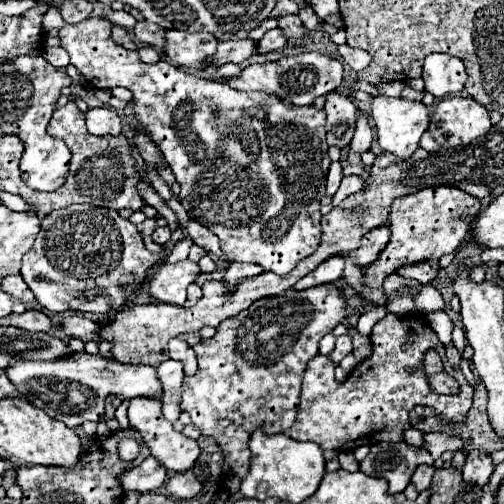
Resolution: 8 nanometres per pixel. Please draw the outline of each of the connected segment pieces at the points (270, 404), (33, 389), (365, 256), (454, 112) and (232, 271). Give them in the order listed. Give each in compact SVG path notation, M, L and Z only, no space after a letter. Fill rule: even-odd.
M316 286L316 288L308 288L308 290L286 290L282 296L268 296L268 298L262 298L260 302L254 302L248 310L242 310L240 314L224 320L218 324L216 328L216 334L208 340L200 340L196 344L196 358L198 358L198 370L196 374L192 376L184 376L184 386L180 388L180 410L182 412L188 412L190 418L192 418L192 424L204 434L204 436L210 436L216 440L216 444L222 448L222 454L224 454L224 468L222 468L222 478L220 478L220 484L226 486L228 482L232 482L234 478L238 480L244 480L248 470L250 470L250 448L248 448L248 440L252 436L254 430L260 430L264 434L280 434L280 432L286 432L294 420L296 420L296 410L298 410L298 400L300 400L300 384L302 384L302 372L308 364L310 358L314 358L318 354L318 342L322 340L322 336L330 334L332 328L336 324L340 324L342 320L346 318L346 300L342 298L342 294L334 288L334 286Z
M86 352L70 354L68 358L42 362L42 360L18 360L12 362L8 368L8 378L20 390L30 404L50 414L50 418L64 422L68 428L76 428L88 420L98 422L100 412L104 408L104 400L110 394L122 394L124 398L156 398L162 402L164 388L156 378L156 368L152 366L128 366L116 362L114 358L108 360L104 356L92 356Z
M378 226L378 230L370 230L370 234L364 234L364 240L360 240L360 246L352 250L350 258L356 266L364 268L370 262L374 262L380 254L380 250L386 246L390 240L390 232L386 226Z
M452 96L438 102L428 132L438 146L454 148L486 134L490 126L490 116L482 104L470 96Z
M232 262L232 264L230 264L230 268L228 268L228 272L226 272L226 276L224 276L224 280L232 286L232 284L240 282L242 278L255 276L261 272L263 272L263 268L260 265Z

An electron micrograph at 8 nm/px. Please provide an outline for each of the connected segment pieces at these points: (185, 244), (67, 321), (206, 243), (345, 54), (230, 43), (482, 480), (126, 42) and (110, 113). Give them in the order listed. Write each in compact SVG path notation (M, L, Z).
M184 238L182 242L178 242L178 244L170 250L166 262L168 262L168 264L176 264L176 262L186 260L186 258L188 258L188 250L190 250L190 246L192 246L192 240L190 240L190 238Z
M68 316L62 320L62 330L70 336L70 338L80 338L82 342L88 342L88 340L94 340L94 342L100 342L100 330L98 330L98 322L92 322L84 316Z
M190 220L188 226L186 226L186 234L194 240L194 244L202 246L204 250L208 250L208 252L212 253L219 259L226 260L226 256L224 256L220 250L218 238L216 238L216 236L214 236L206 226L202 226L200 222Z
M347 43L338 46L338 52L355 72L363 70L371 61L368 52L362 49L352 48Z
M252 38L224 40L224 42L220 42L216 54L212 56L212 66L220 66L226 62L244 62L252 54L256 54L256 50L258 50L258 42Z
M474 450L466 458L466 464L462 468L462 478L464 482L472 482L474 486L482 488L490 480L492 470L494 470L494 464L490 460L490 454Z
M114 26L114 28L112 28L112 40L114 40L116 44L128 48L128 50L136 50L136 44L134 44L130 32L126 32L126 30L120 28L120 26Z
M100 106L100 108L92 108L86 112L86 126L88 126L88 132L94 136L120 134L122 118L116 110L112 110L108 106Z

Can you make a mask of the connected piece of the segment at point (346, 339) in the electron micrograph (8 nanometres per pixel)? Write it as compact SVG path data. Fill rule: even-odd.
M348 334L338 336L338 338L336 338L336 346L334 346L334 350L328 354L328 358L330 358L334 364L340 364L340 360L342 360L350 350L352 350L352 340L350 340L350 336L348 336Z

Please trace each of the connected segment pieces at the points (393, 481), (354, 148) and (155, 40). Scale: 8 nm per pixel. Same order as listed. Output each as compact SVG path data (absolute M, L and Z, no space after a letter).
M384 442L372 444L370 454L360 462L360 470L368 476L388 480L388 492L398 494L408 486L412 472L418 466L406 462L408 448L406 442L394 442L394 448Z
M358 112L358 118L356 118L356 132L354 132L354 138L350 142L350 152L366 152L370 150L372 146L372 140L374 140L374 134L372 134L372 128L368 124L368 118L366 114Z
M146 20L138 22L134 26L134 34L136 34L136 38L140 42L150 44L156 50L162 50L164 48L164 34L166 34L166 30L160 28L160 26L156 26L156 24L152 24L152 22L146 22Z

